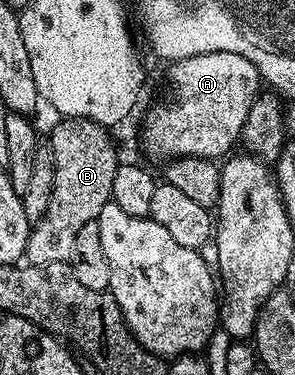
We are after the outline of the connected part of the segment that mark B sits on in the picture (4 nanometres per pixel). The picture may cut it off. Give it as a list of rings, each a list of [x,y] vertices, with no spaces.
[[[63,117],[58,122],[49,133],[55,166],[49,209],[45,209],[41,218],[34,220],[27,242],[25,259],[32,267],[70,260],[78,231],[84,225],[96,222],[101,209],[111,202],[113,176],[121,162],[111,140],[112,132],[103,124],[85,117]]]

